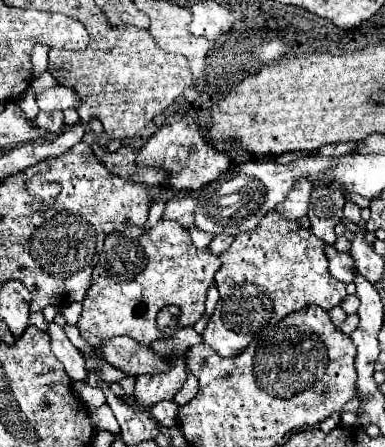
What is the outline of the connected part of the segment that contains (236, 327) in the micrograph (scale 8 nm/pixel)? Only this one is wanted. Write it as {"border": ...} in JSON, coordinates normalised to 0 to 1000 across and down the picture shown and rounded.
{"border":[[[714,468],[657,517],[610,526],[600,553],[569,570],[574,602],[558,611],[558,633],[574,669],[522,749],[527,767],[574,799],[605,799],[719,718],[792,682],[813,678],[839,691],[881,682],[901,660],[896,633],[860,620],[839,557],[834,535],[777,512],[777,494],[735,490]]]}

